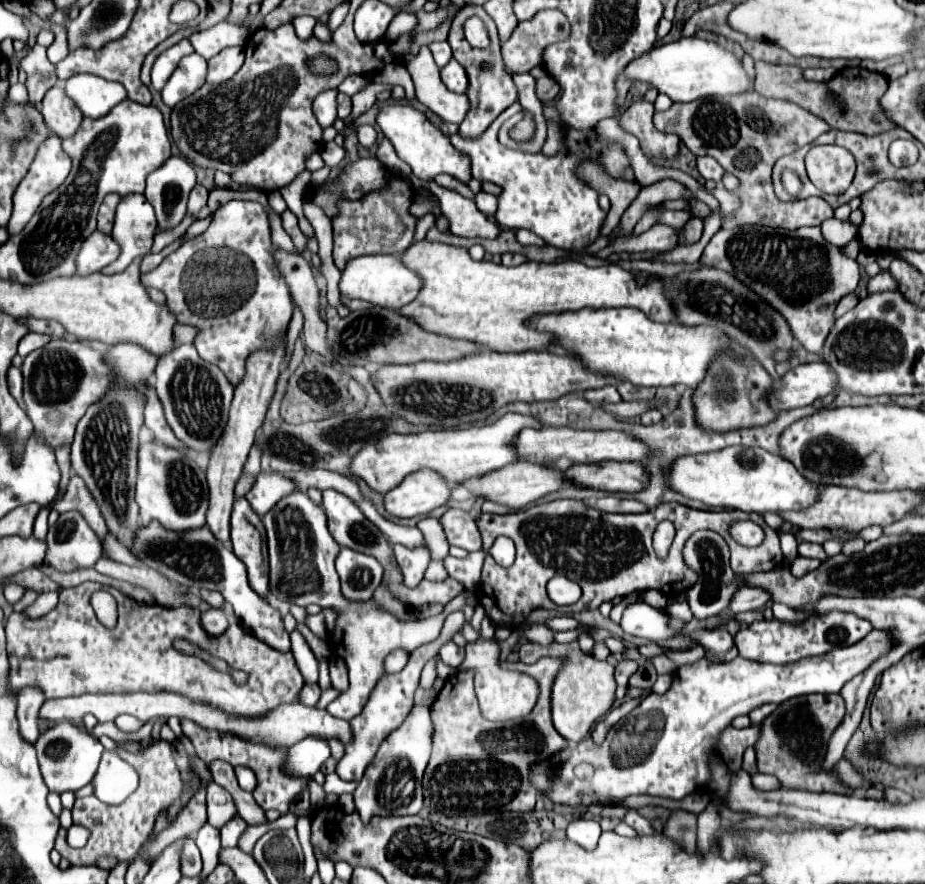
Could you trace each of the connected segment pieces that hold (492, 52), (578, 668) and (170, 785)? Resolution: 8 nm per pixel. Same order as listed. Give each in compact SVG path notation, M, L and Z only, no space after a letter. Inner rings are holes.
M465 5L463 9L459 9L459 13L453 19L449 37L447 37L447 41L453 49L453 57L463 65L463 69L467 71L467 77L471 77L471 83L479 83L479 103L475 107L471 107L469 115L459 125L459 135L463 135L463 139L475 139L475 137L483 135L487 131L487 127L497 119L497 115L503 113L509 105L513 105L519 97L517 87L513 83L513 73L503 65L503 57L501 57L501 49L499 49L497 39L493 39L487 49L475 49L465 41L463 23L471 15L485 15L485 11L477 5Z
M525 643L523 645L523 661L527 661L527 655L549 655L549 657L563 657L563 669L557 673L553 687L551 687L551 717L557 733L561 733L569 743L579 743L587 737L591 727L611 709L613 695L615 695L615 679L613 679L613 667L607 661L597 661L593 655L583 653L573 643L551 643L551 645L535 645Z
M155 741L151 743L143 753L131 755L127 753L127 761L137 769L139 773L139 787L133 791L131 799L125 799L121 805L107 805L99 801L95 795L81 797L75 801L73 807L73 823L89 829L89 843L83 849L71 849L65 841L67 831L61 829L55 841L55 849L61 853L61 857L69 859L71 863L79 865L91 865L99 855L113 855L119 861L133 859L139 851L139 847L147 841L147 837L153 833L155 819L163 809L167 809L181 793L181 777L179 769L175 765L173 757L173 745L165 741ZM75 851L75 853L73 853Z

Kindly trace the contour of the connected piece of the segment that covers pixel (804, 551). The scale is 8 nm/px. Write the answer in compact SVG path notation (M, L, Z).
M799 541L799 555L803 555L803 557L817 557L821 561L827 559L827 555L825 555L825 551L823 551L821 545L805 543L805 541Z

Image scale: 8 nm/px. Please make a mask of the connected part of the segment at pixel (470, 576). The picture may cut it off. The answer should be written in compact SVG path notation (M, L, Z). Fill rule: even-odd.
M483 551L469 553L467 559L455 559L449 555L445 559L445 569L447 569L451 579L465 585L467 591L477 593L477 589L481 585L481 565L485 561L485 555L487 553L483 553Z

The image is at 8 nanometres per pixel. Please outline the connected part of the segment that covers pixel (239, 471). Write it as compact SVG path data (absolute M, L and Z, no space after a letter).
M279 345L277 349L265 349L259 353L253 353L247 361L247 375L245 379L235 387L235 397L231 403L231 415L229 423L217 441L215 449L209 455L209 467L207 467L207 483L211 491L209 499L209 511L207 511L207 525L219 537L219 541L229 543L229 519L231 519L231 509L233 509L233 489L237 481L243 475L243 465L247 461L249 449L255 439L255 431L263 425L269 403L275 395L275 383L279 377L279 367L285 355L285 345Z

